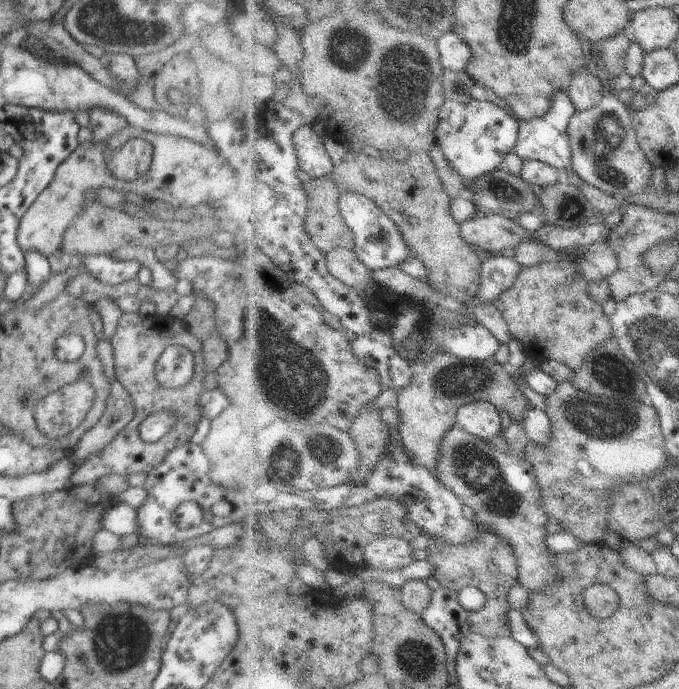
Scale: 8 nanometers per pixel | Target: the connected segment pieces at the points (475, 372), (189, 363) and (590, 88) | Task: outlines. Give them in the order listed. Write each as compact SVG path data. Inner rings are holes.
M442 353L419 370L412 386L399 390L398 396L398 408L402 411L400 429L414 464L430 470L438 468L445 436L458 423L458 410L467 404L488 400L501 410L507 410L514 421L524 423L533 402L512 375L508 365L495 359L462 360L453 354Z
M169 345L156 362L154 376L164 388L184 388L192 380L195 359L188 348Z
M582 68L570 86L571 98L577 106L577 110L588 110L598 106L607 95L608 90L600 78L594 76L588 68Z

